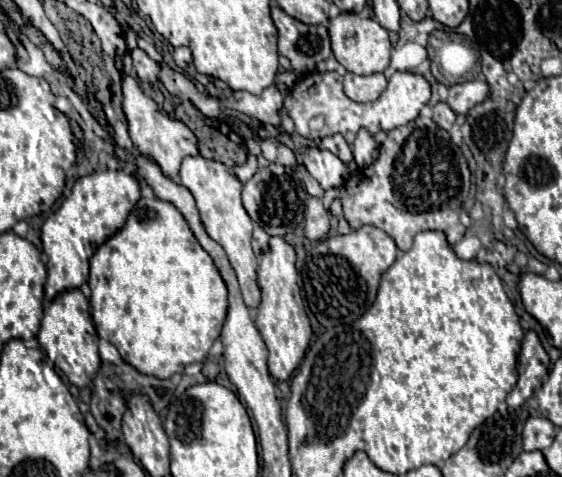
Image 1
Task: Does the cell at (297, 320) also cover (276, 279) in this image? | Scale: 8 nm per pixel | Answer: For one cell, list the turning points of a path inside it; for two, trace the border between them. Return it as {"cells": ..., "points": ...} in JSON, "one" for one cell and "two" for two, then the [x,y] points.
{"cells":"one","points":[[295,314]]}

